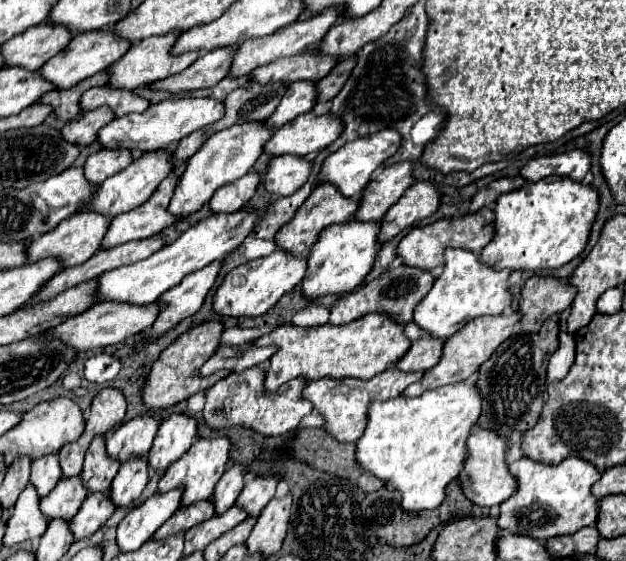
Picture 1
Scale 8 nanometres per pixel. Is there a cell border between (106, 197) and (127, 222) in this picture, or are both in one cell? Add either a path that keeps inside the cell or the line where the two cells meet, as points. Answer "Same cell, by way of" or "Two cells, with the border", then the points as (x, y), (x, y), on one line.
Two cells, with the border (111, 218), (127, 213), (146, 203), (156, 192), (159, 184), (166, 177), (173, 174)

